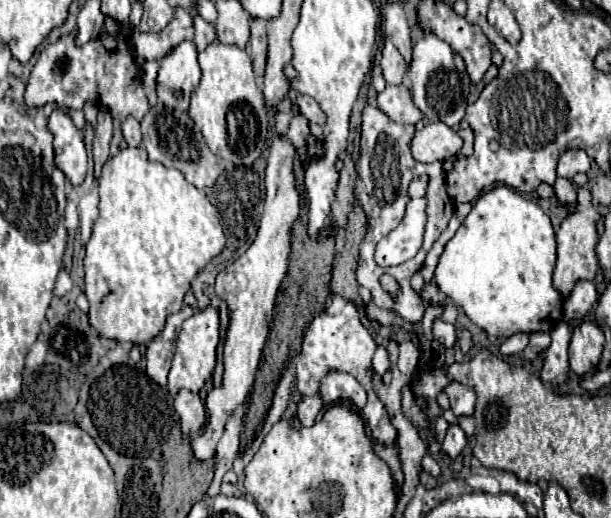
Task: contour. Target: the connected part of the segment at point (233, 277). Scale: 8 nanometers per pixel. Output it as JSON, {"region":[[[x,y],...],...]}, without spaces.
{"region":[[[272,138],[270,156],[266,164],[266,204],[262,222],[258,228],[258,236],[250,244],[250,248],[226,266],[216,276],[216,294],[222,298],[230,312],[230,324],[224,340],[224,376],[218,388],[214,388],[206,398],[208,422],[204,432],[192,438],[192,450],[196,460],[208,460],[216,454],[216,444],[224,432],[226,422],[236,414],[236,410],[248,400],[248,394],[254,384],[254,374],[262,356],[262,348],[268,336],[268,328],[272,322],[274,300],[280,282],[286,276],[288,258],[290,258],[290,230],[294,220],[300,214],[300,194],[294,184],[294,146],[288,138]]]}

